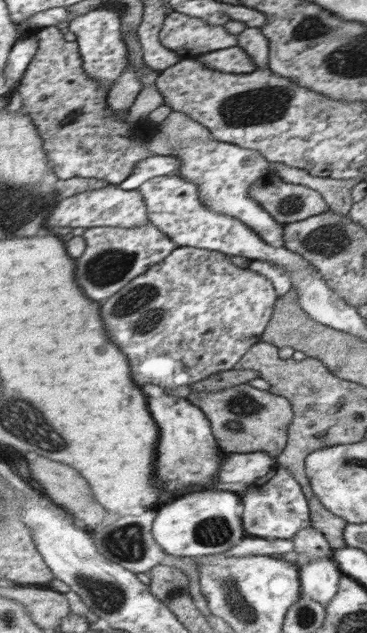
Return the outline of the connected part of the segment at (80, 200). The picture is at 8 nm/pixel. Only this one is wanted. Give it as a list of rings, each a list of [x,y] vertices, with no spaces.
[[[108,184],[101,189],[84,191],[71,197],[58,200],[54,214],[46,219],[46,227],[62,227],[64,231],[74,227],[142,227],[151,223],[145,198],[140,190],[126,191],[120,187]]]

